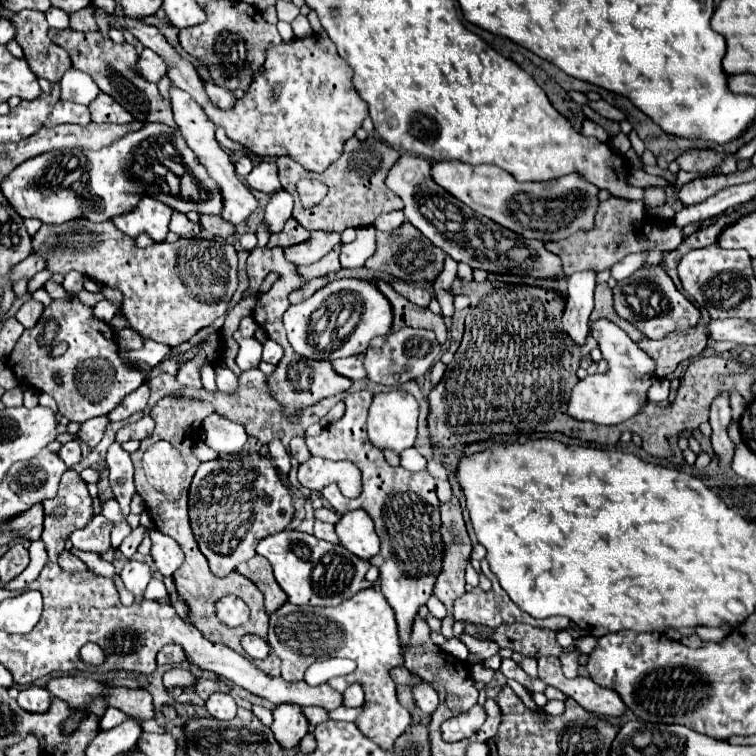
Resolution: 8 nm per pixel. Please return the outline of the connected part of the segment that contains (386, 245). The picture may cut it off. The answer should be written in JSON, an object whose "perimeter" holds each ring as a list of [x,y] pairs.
{"perimeter":[[[404,224],[394,234],[376,232],[376,254],[366,260],[366,268],[372,272],[386,272],[394,278],[412,280],[418,286],[434,286],[438,274],[442,272],[442,250],[438,246],[432,246],[424,234],[420,234],[412,224]]]}

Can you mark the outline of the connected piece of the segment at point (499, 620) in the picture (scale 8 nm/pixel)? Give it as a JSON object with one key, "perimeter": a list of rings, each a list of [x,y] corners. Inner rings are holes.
{"perimeter":[[[486,558],[480,561],[482,573],[492,580],[492,590],[483,591],[480,587],[475,587],[472,591],[466,592],[456,602],[454,602],[454,618],[456,620],[470,620],[474,624],[486,624],[486,626],[500,626],[500,624],[512,624],[512,622],[524,622],[524,624],[530,624],[530,626],[538,626],[538,628],[548,628],[548,630],[554,630],[554,632],[560,632],[560,630],[566,630],[570,626],[570,620],[564,618],[564,616],[552,616],[552,618],[544,618],[544,620],[538,620],[538,618],[532,618],[530,614],[526,614],[524,610],[516,608],[514,602],[508,598],[508,594],[503,590],[502,586],[498,582],[498,579],[490,570],[490,565]]]}

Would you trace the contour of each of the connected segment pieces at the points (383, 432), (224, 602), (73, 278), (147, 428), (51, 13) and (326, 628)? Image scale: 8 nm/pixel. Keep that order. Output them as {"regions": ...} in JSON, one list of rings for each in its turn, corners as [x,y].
{"regions":[[[[390,390],[384,394],[376,394],[368,414],[368,436],[370,442],[378,450],[392,450],[396,454],[414,446],[416,440],[416,420],[418,420],[418,404],[412,394],[404,390]]],[[[224,596],[220,602],[216,602],[216,616],[226,626],[242,626],[250,618],[250,610],[242,598],[236,596]]],[[[68,272],[64,276],[64,284],[62,284],[70,294],[78,294],[84,290],[84,276],[80,272]]],[[[144,416],[142,420],[120,428],[118,434],[116,434],[116,442],[118,442],[118,444],[124,444],[124,442],[128,442],[128,440],[144,440],[144,438],[148,438],[152,432],[154,432],[154,422],[152,422],[150,416]]],[[[52,6],[52,8],[46,12],[46,18],[48,18],[48,24],[50,24],[52,28],[62,30],[62,28],[68,28],[68,26],[70,26],[70,14],[64,12],[64,10],[60,10],[60,8],[54,8],[54,6]]],[[[364,588],[356,592],[352,598],[344,600],[340,606],[292,606],[292,602],[284,602],[272,616],[270,616],[270,628],[268,638],[256,638],[256,634],[244,634],[242,648],[252,658],[266,658],[270,652],[274,652],[282,660],[282,678],[284,680],[302,680],[306,668],[320,658],[340,656],[350,658],[358,666],[352,674],[330,678],[328,684],[344,692],[352,682],[362,682],[364,686],[364,714],[356,720],[358,728],[372,738],[382,748],[390,748],[392,742],[404,734],[404,730],[410,726],[410,712],[400,706],[396,698],[396,684],[390,678],[390,668],[400,666],[402,652],[400,652],[400,640],[398,630],[394,624],[394,614],[382,596],[382,592],[374,588]]]]}

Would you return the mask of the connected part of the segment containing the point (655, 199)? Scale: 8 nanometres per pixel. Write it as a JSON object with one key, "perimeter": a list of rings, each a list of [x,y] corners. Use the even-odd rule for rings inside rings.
{"perimeter":[[[646,188],[646,204],[648,206],[662,206],[664,204],[664,192],[662,188]]]}

